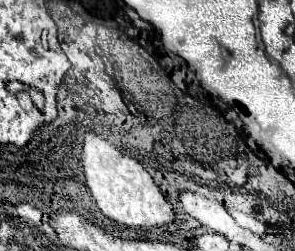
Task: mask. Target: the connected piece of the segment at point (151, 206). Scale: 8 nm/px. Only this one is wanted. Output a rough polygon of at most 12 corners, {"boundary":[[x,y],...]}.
{"boundary":[[93,131],[83,175],[101,213],[161,227],[171,203],[143,165]]}

